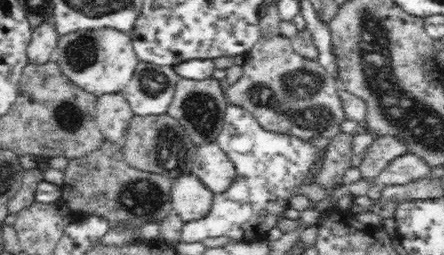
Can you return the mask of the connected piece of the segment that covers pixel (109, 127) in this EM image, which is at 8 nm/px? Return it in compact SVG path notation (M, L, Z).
M123 93L104 94L97 98L96 124L103 138L113 143L122 142L134 111Z

